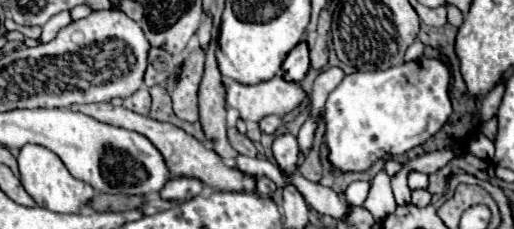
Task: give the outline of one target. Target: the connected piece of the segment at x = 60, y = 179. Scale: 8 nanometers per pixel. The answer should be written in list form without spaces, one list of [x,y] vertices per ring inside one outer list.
[[[24,145],[18,155],[18,167],[22,185],[28,191],[28,195],[36,201],[36,205],[54,209],[58,213],[78,213],[82,207],[88,205],[88,201],[96,193],[88,183],[74,179],[60,161],[60,157],[42,145]]]

